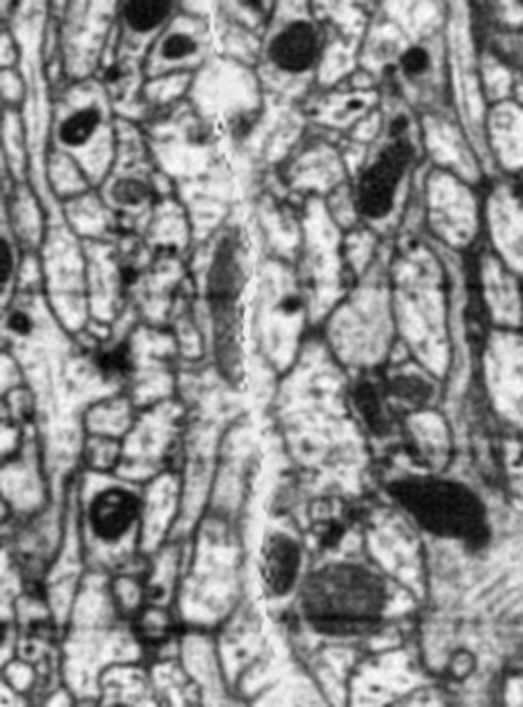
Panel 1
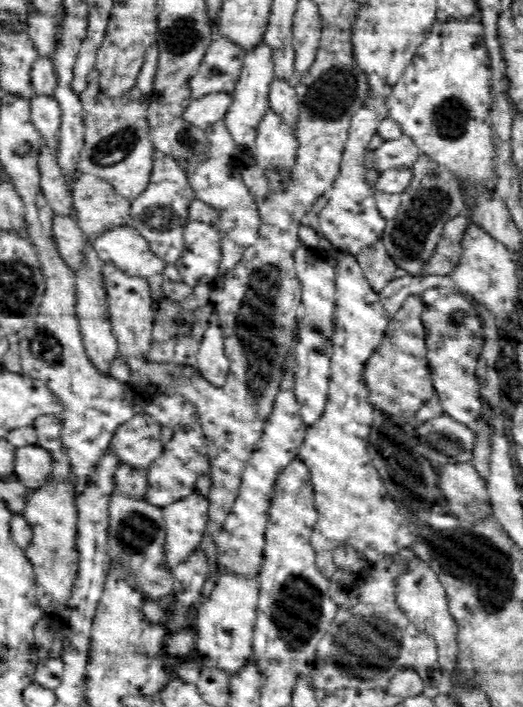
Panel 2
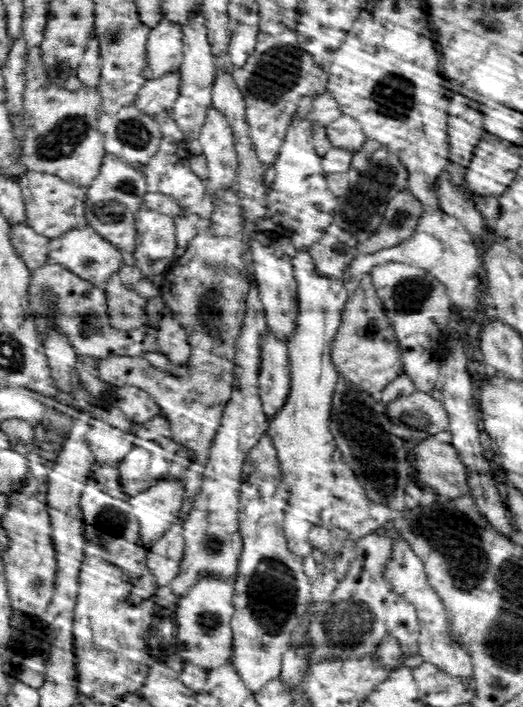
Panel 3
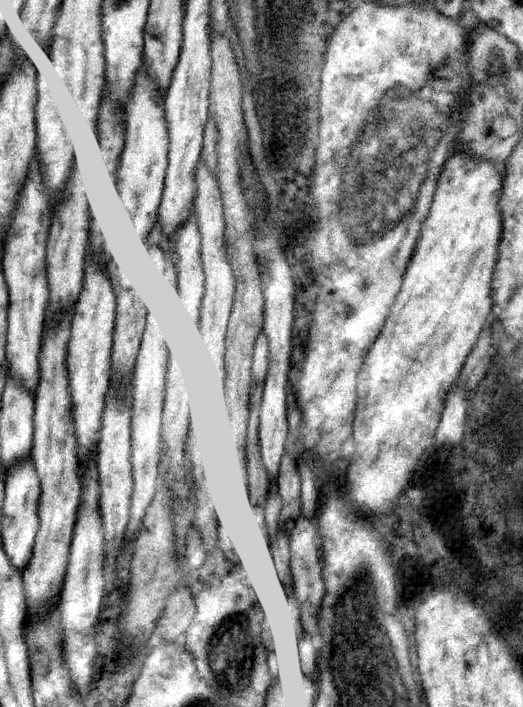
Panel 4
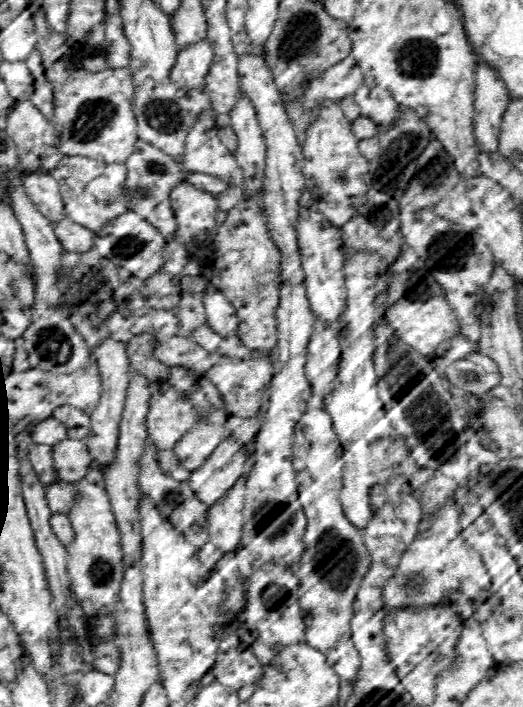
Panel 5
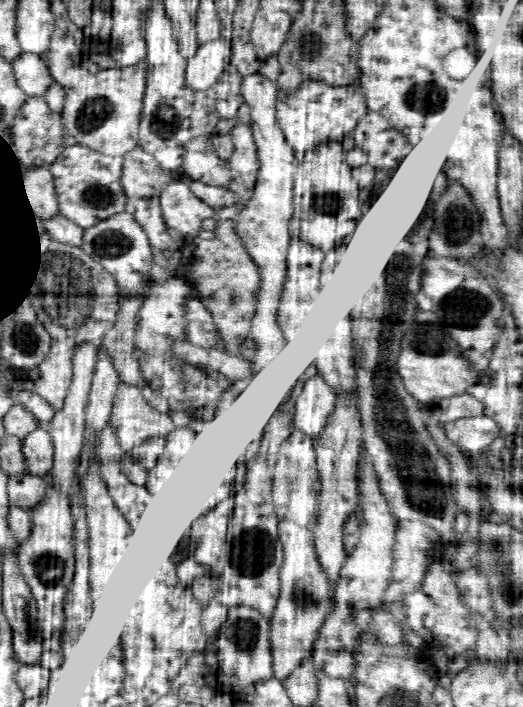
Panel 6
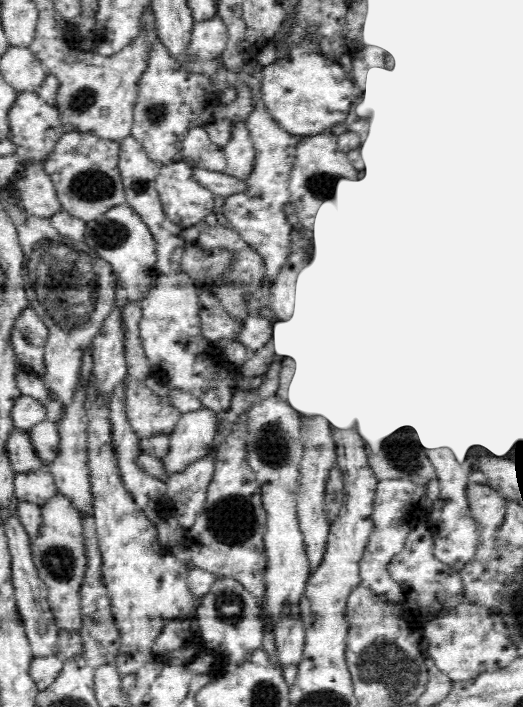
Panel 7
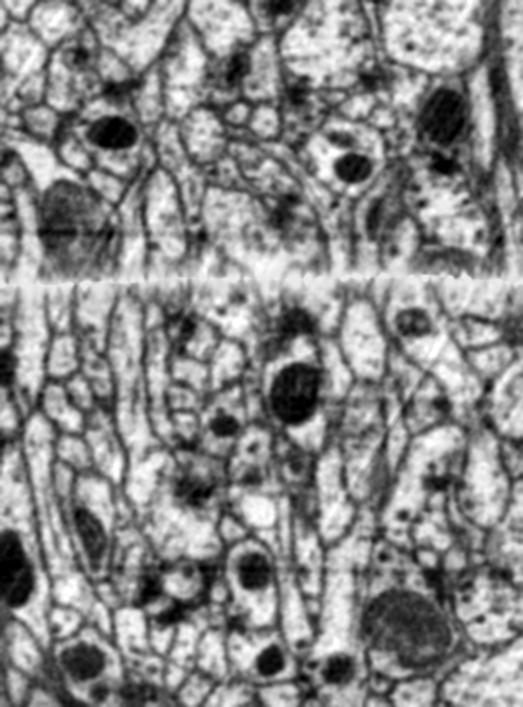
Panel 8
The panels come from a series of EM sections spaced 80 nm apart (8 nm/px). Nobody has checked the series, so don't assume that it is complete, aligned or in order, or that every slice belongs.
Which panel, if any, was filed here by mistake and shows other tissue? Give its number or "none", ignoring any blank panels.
4

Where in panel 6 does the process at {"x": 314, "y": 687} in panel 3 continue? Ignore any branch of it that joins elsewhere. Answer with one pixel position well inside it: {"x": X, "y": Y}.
{"x": 395, "y": 682}

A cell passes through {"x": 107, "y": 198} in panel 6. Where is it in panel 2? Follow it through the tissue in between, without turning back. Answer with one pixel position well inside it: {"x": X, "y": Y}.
{"x": 98, "y": 208}

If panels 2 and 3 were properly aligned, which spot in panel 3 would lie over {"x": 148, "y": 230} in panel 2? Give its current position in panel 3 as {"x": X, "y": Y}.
{"x": 97, "y": 225}

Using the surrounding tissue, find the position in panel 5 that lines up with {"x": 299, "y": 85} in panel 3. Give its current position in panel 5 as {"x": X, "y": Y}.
{"x": 322, "y": 53}

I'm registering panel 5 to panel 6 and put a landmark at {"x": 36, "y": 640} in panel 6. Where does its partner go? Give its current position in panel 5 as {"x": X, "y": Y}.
{"x": 98, "y": 647}

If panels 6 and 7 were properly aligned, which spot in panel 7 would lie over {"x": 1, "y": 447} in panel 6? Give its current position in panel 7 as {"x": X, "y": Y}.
{"x": 3, "y": 439}

